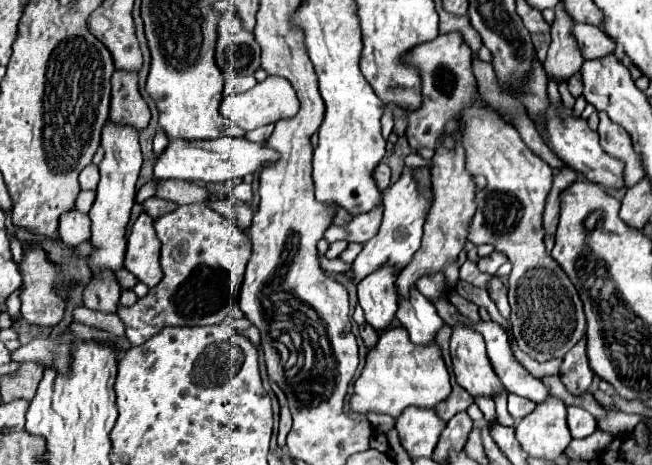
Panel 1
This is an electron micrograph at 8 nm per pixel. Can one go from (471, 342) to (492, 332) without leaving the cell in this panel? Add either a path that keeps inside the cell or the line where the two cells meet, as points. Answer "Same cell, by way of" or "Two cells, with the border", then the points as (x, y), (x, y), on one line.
Two cells, with the border (471, 323), (473, 328), (476, 328), (477, 332), (480, 332), (485, 339), (487, 356), (504, 389)

